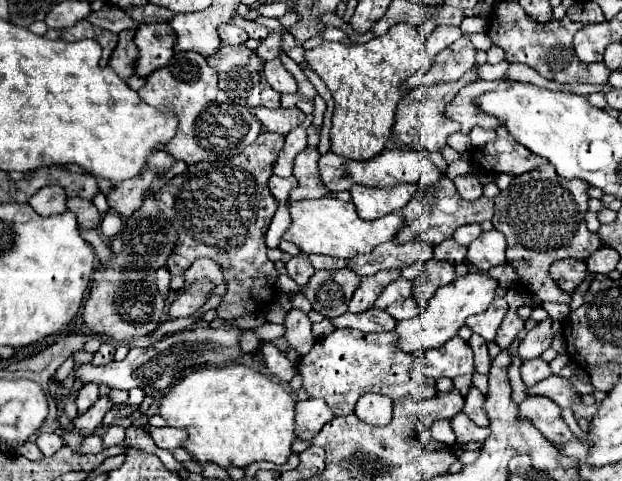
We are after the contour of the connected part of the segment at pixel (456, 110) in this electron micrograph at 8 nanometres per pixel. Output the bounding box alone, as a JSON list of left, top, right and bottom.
[446,80,500,134]

